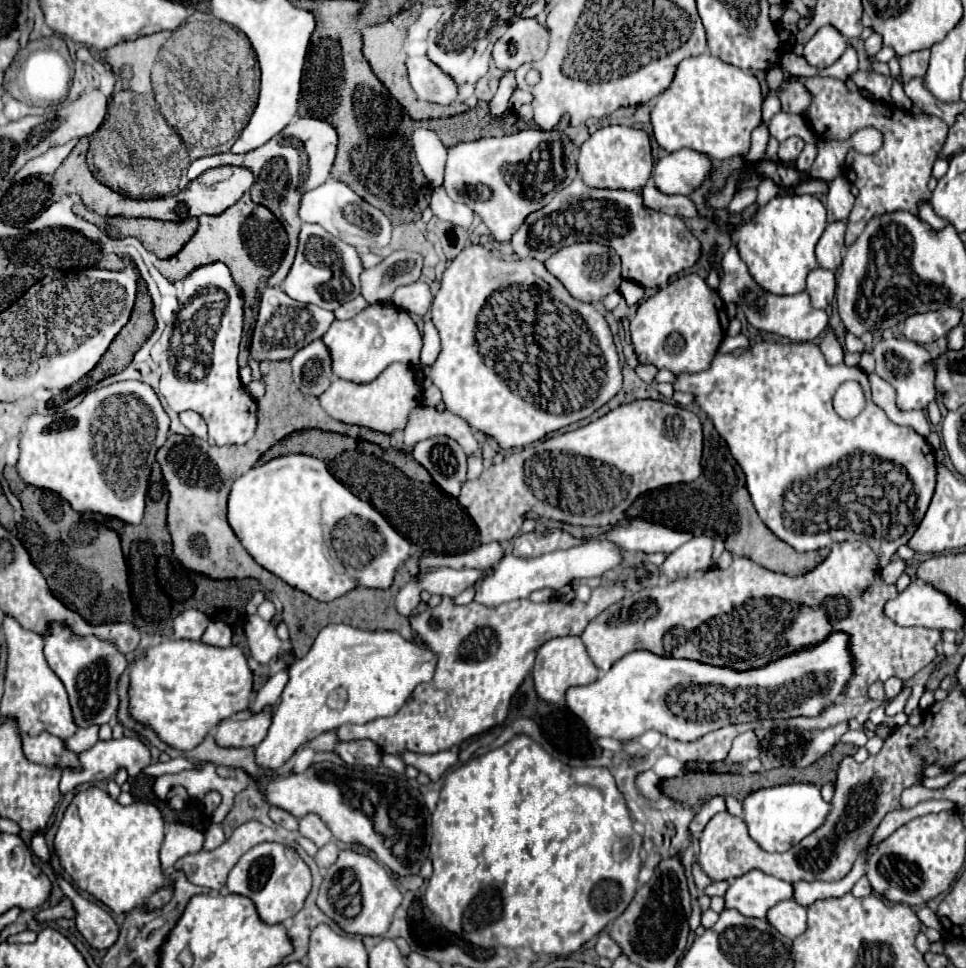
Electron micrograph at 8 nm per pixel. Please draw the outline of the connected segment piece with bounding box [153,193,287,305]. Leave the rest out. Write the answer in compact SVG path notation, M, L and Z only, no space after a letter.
M245 193L233 207L225 209L221 215L215 217L203 215L199 219L199 229L193 235L193 239L173 259L163 259L163 261L155 259L153 265L165 279L177 283L185 279L189 271L201 265L221 261L229 267L237 287L241 287L243 305L257 305L259 283L263 283L271 273L277 271L285 251L287 251L287 233L283 231L281 223L273 217L269 209L253 203L249 199L249 193Z

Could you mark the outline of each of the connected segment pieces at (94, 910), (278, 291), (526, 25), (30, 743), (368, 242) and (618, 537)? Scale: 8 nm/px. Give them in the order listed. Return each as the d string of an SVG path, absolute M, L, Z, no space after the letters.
M57 875L57 883L63 889L63 893L73 901L75 909L77 909L77 929L79 933L89 941L91 947L95 949L109 949L113 947L113 943L119 937L119 925L115 923L115 919L101 909L99 905L83 899L69 881L65 881L61 875Z
M267 287L261 293L259 317L251 337L251 357L261 361L289 361L301 347L309 345L315 339L321 339L329 325L335 321L335 315L317 305L303 305L293 301L283 293L281 287Z
M519 19L497 39L493 61L501 71L513 71L523 63L541 59L547 53L549 31L535 19Z
M41 733L41 735L21 735L21 747L23 747L23 755L33 761L33 763L41 763L41 765L59 765L59 767L79 767L77 755L69 749L63 747L63 741L55 735L49 733Z
M329 179L323 185L315 187L313 191L307 191L301 199L299 207L299 217L305 223L315 223L321 225L325 231L331 235L339 237L341 241L353 245L353 247L369 247L369 249L383 249L391 241L391 223L389 219L363 201L357 193L353 193L345 183L337 179Z
M623 519L617 523L613 531L605 533L605 537L627 551L639 551L649 555L657 551L671 553L677 547L681 547L685 541L689 541L693 535L663 525L655 525L643 519L631 519L631 523Z

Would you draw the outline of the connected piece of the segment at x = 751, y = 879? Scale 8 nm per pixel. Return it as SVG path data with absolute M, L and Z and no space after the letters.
M755 869L731 881L725 893L725 907L737 909L745 917L763 919L773 905L791 897L793 883Z

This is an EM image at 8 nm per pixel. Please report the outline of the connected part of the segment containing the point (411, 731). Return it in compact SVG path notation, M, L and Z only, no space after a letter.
M611 583L595 587L587 603L579 599L569 603L561 599L551 599L547 603L519 599L499 607L485 607L475 601L469 605L453 605L451 597L441 597L437 607L409 617L417 641L437 655L433 679L417 685L413 695L393 717L373 719L365 725L339 727L337 741L371 739L383 753L393 755L401 751L439 753L501 725L508 715L513 695L531 673L537 649L553 637L581 635L591 619L621 601L623 595L625 585Z

